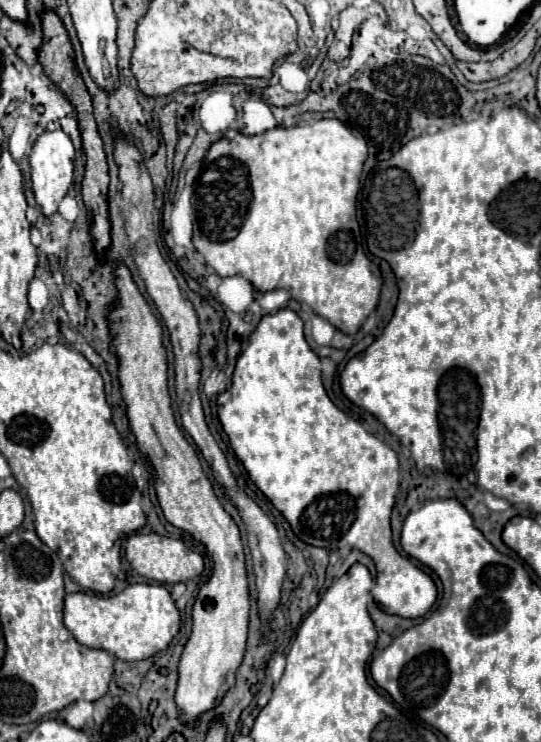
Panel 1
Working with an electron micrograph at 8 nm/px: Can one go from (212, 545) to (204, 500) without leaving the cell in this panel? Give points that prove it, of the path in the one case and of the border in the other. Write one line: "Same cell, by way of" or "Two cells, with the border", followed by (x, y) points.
Same cell, by way of (213, 530), (211, 522)

